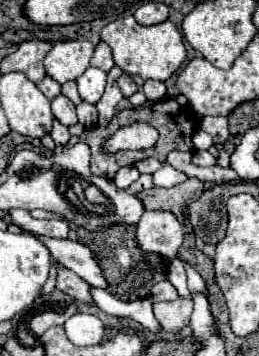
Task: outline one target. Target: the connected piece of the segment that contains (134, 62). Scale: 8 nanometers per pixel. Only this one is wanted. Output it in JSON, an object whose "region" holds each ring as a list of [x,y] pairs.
{"region":[[[133,16],[117,18],[103,28],[101,40],[111,46],[113,60],[117,66],[121,66],[125,74],[131,74],[131,76],[137,74],[143,80],[163,80],[165,82],[181,68],[181,64],[187,58],[183,36],[171,20],[165,20],[155,26],[141,26],[135,22]]]}

